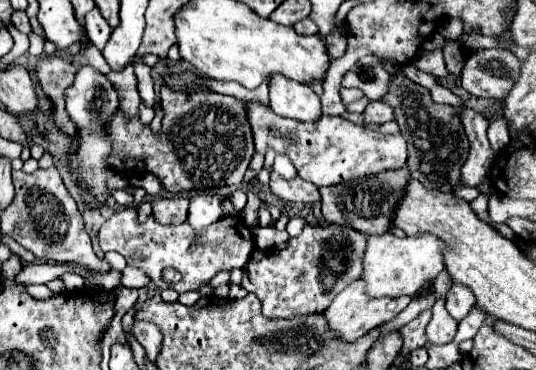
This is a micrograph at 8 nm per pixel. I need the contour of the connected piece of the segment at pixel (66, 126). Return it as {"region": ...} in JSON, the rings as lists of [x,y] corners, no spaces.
{"region":[[[41,56],[41,60],[35,64],[35,76],[43,90],[43,94],[53,104],[53,120],[55,126],[69,136],[71,140],[77,140],[77,126],[73,126],[73,120],[69,118],[65,110],[65,88],[73,84],[73,78],[77,74],[77,66],[61,56]]]}

